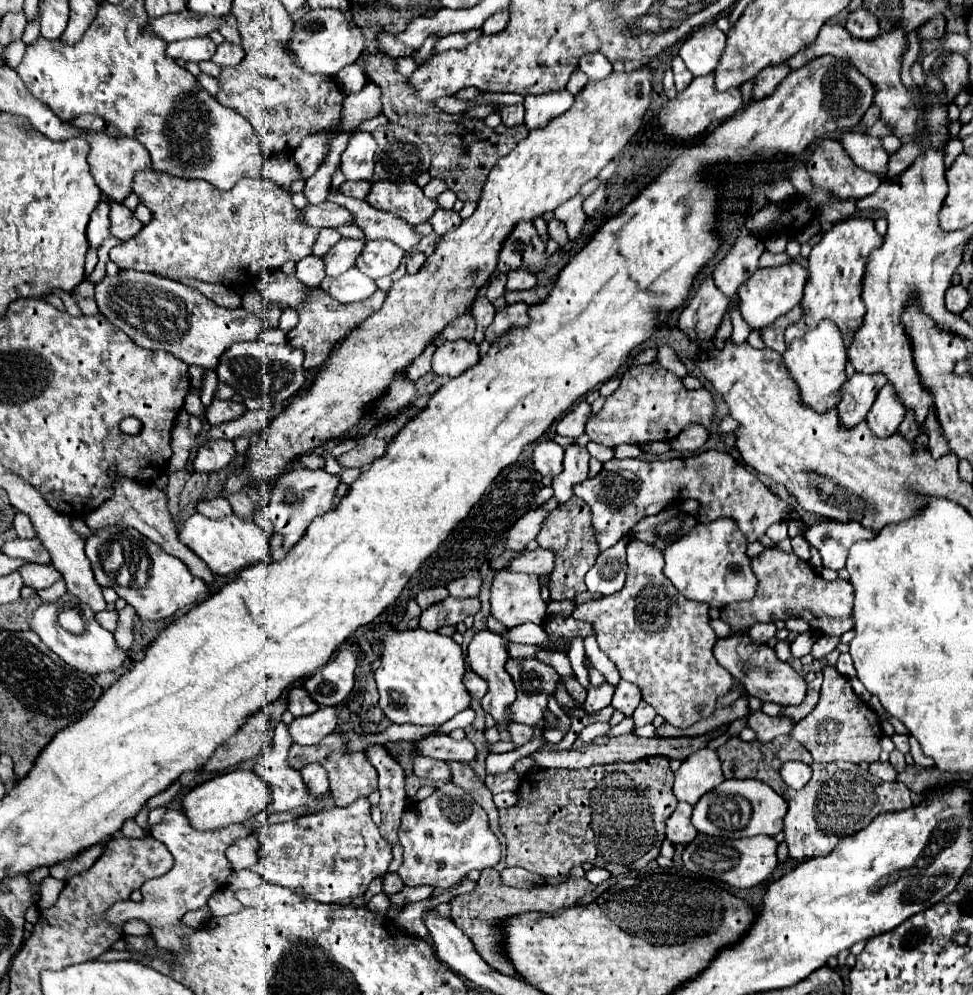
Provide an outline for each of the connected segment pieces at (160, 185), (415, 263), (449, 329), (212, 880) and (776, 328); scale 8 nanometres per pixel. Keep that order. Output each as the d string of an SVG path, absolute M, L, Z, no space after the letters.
M148 170L134 178L134 192L138 194L140 202L152 210L154 220L134 238L110 250L110 260L120 270L152 272L176 282L194 278L200 282L224 286L248 284L254 282L260 274L280 268L288 260L300 262L306 258L312 252L320 232L316 226L302 222L302 212L292 204L292 192L268 178L242 178L242 182L238 182L238 186L232 190L218 190L202 180L186 180Z
M414 252L412 256L408 256L408 258L406 258L406 268L408 268L408 274L416 274L424 262L426 262L426 256L424 256L422 252Z
M466 312L462 314L460 318L456 318L456 322L448 324L442 332L442 338L444 340L472 340L474 338L474 332L476 332L476 320L472 316L472 312Z
M168 810L160 824L150 828L150 834L160 840L174 856L174 866L168 874L148 880L144 884L144 900L134 902L131 899L116 902L106 910L104 920L110 924L122 928L126 920L138 918L144 920L152 928L152 938L156 944L164 950L182 950L184 942L182 938L188 934L186 928L180 924L182 916L190 910L204 908L208 898L216 894L226 882L228 876L234 872L232 864L226 858L226 848L232 846L238 838L246 838L250 834L250 828L246 824L230 824L228 828L218 828L210 832L200 832L190 826L190 820L182 810Z
M796 306L796 308L792 308L788 314L780 316L776 322L772 322L770 326L766 326L766 328L762 330L762 340L764 340L764 344L766 344L768 348L772 348L772 350L776 350L776 352L782 354L782 352L786 350L786 344L784 344L784 332L786 332L786 328L792 326L794 322L798 322L798 320L802 318L802 314L804 314L802 306Z

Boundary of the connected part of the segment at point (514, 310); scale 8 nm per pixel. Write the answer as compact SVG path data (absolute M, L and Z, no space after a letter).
M516 302L512 306L506 306L502 312L496 312L494 322L486 328L486 340L492 344L502 334L514 330L514 328L526 328L530 324L528 306L524 302Z

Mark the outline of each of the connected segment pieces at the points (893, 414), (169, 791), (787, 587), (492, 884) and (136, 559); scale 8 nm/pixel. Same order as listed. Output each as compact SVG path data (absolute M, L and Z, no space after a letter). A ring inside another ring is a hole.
M890 382L878 392L866 420L870 430L880 436L886 438L890 434L894 434L904 418L904 406L898 402L898 398L894 398L894 390L890 390Z
M174 782L174 784L168 786L164 792L156 794L154 798L150 798L150 800L148 800L148 806L150 806L150 808L156 808L156 806L164 806L164 804L168 804L168 802L178 794L178 790L180 790L180 782Z
M766 548L760 556L752 558L752 570L758 576L758 592L750 602L738 602L722 608L722 620L736 632L742 632L754 624L776 622L788 618L804 618L814 632L826 636L840 636L854 628L852 622L852 584L844 580L826 582L812 572L808 562L800 560L794 552L786 554L774 548Z
M490 868L490 870L482 872L482 876L480 876L480 880L476 884L476 890L472 890L468 894L460 894L460 896L450 900L450 906L452 906L450 918L456 922L456 926L466 936L470 936L470 940L472 940L474 948L478 950L478 954L494 970L498 970L502 974L516 976L514 968L510 966L510 962L506 960L506 956L502 952L502 936L500 936L500 930L498 930L500 918L506 918L510 914L530 912L530 910L536 910L536 912L556 912L562 906L576 904L592 888L594 886L586 878L568 878L564 882L560 882L560 884L546 884L546 886L540 886L540 888L534 888L534 890L516 890L516 888L506 888L502 884L502 880L500 880L500 874L494 868Z
M106 526L106 530L94 530L92 536L86 542L86 556L92 562L92 570L96 576L96 582L100 586L110 586L116 590L120 598L124 598L130 606L134 606L136 614L144 620L164 620L174 616L178 610L186 608L188 604L194 604L200 594L206 594L206 584L188 572L188 566L170 554L166 554L158 544L150 542L148 538L142 538L138 530L134 528L122 528L122 526ZM112 542L120 542L124 550L124 566L116 572L104 570L104 560L108 558ZM128 570L128 582L120 582L120 572Z

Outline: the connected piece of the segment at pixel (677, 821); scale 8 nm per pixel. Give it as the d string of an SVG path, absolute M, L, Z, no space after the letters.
M680 802L678 808L674 810L674 814L668 818L666 822L666 838L672 844L688 844L690 840L696 838L696 830L690 822L690 810L692 806L686 802Z

